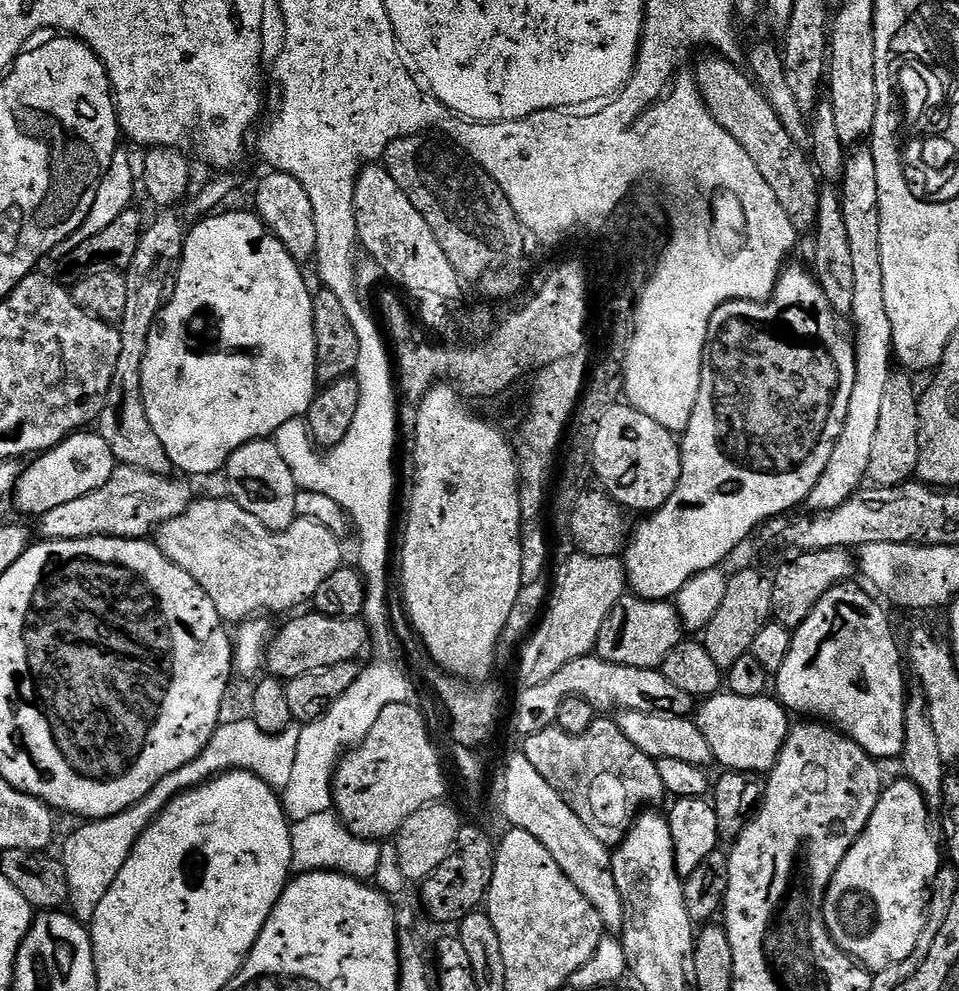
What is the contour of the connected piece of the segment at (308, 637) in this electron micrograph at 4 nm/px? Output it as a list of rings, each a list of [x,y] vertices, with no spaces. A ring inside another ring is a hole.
[[[317,612],[290,621],[275,635],[265,657],[267,671],[284,682],[307,679],[326,670],[333,671],[353,663],[370,642],[369,630],[363,619],[330,620]]]

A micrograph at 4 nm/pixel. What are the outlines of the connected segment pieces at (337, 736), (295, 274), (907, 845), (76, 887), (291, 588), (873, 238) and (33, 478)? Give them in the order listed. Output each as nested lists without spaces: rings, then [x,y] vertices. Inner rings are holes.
[[[336,698],[323,715],[301,727],[294,771],[290,774],[290,782],[282,789],[284,813],[292,824],[306,822],[315,816],[326,816],[333,811],[332,781],[336,779],[336,770],[345,753],[355,749],[368,737],[374,726],[372,716],[376,716],[376,712],[372,712],[368,704],[342,704]],[[299,784],[305,784],[308,788],[299,788]]]
[[[253,218],[249,224],[206,223],[210,222],[199,223],[202,225],[187,233],[174,294],[168,300],[168,305],[160,312],[160,319],[152,329],[146,358],[142,362],[142,398],[146,406],[146,418],[150,418],[150,426],[154,426],[154,434],[158,434],[158,442],[162,442],[173,469],[177,473],[185,472],[188,476],[212,476],[215,472],[223,473],[228,460],[240,449],[248,444],[267,441],[275,437],[277,430],[282,426],[307,417],[310,406],[318,395],[316,335],[312,309],[314,296],[313,293],[308,293],[308,284],[300,273],[301,265],[293,260],[290,253],[269,233],[259,219]]]
[[[907,778],[896,780],[892,785],[885,787],[878,798],[878,806],[874,806],[874,814],[870,814],[870,822],[866,822],[866,830],[862,830],[860,837],[850,846],[846,858],[842,858],[842,866],[834,874],[830,882],[828,892],[824,896],[824,921],[828,931],[832,934],[832,939],[840,947],[840,951],[848,953],[853,960],[859,962],[873,974],[884,974],[895,964],[900,964],[903,960],[908,960],[916,952],[916,947],[920,944],[920,935],[924,932],[924,923],[928,920],[928,891],[932,888],[932,883],[936,880],[936,875],[940,872],[940,856],[942,860],[942,848],[936,845],[936,836],[932,833],[932,828],[928,825],[928,811],[930,805],[918,790],[916,784]]]
[[[144,806],[128,809],[118,816],[112,816],[107,821],[88,822],[72,836],[72,841],[64,848],[62,863],[64,875],[68,877],[68,898],[71,915],[81,924],[91,925],[98,904],[106,898],[112,883],[118,878],[128,856],[140,841],[149,827],[148,812]]]
[[[231,498],[223,499],[224,500],[200,500],[197,504],[196,501],[189,503],[187,511],[185,511],[179,519],[172,521],[169,525],[165,525],[159,529],[158,532],[158,537],[160,536],[160,540],[158,539],[158,547],[161,554],[163,554],[171,564],[176,564],[177,567],[181,568],[190,578],[196,580],[200,589],[210,598],[210,602],[214,602],[214,606],[218,610],[221,620],[225,622],[231,622],[231,620],[236,620],[235,622],[247,622],[259,617],[261,614],[268,614],[264,612],[288,612],[291,608],[296,608],[299,604],[306,603],[307,600],[309,603],[309,601],[315,597],[316,591],[342,567],[342,560],[340,560],[341,537],[332,533],[330,529],[320,524],[319,521],[311,518],[300,518],[285,532],[269,532],[266,525],[260,524],[250,513],[238,507],[235,500]]]
[[[866,144],[855,145],[845,159],[844,176],[840,183],[841,212],[846,227],[848,247],[853,269],[853,300],[850,315],[856,328],[854,348],[854,380],[850,382],[850,404],[846,422],[835,444],[822,478],[812,491],[811,499],[826,500],[826,510],[834,511],[855,495],[855,488],[867,477],[871,447],[878,432],[879,411],[886,403],[885,386],[892,376],[892,331],[886,318],[885,299],[882,298],[882,266],[879,228],[879,194],[876,188],[878,160]]]
[[[77,434],[63,440],[57,448],[43,453],[31,461],[32,466],[23,473],[14,493],[16,508],[28,516],[42,518],[67,504],[74,504],[102,490],[118,467],[110,446],[98,434]]]

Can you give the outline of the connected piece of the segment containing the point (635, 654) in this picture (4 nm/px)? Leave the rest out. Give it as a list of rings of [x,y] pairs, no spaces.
[[[668,602],[628,603],[617,604],[606,618],[596,640],[595,655],[608,664],[615,664],[617,668],[659,669],[666,662],[668,655],[682,643],[680,613]]]

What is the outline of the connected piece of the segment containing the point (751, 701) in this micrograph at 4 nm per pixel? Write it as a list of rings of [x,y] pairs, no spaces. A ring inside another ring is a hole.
[[[717,694],[705,699],[703,704],[700,717],[698,712],[694,721],[709,744],[713,761],[720,763],[721,769],[730,772],[770,773],[778,762],[790,731],[789,713],[779,699],[768,694],[758,697]]]

